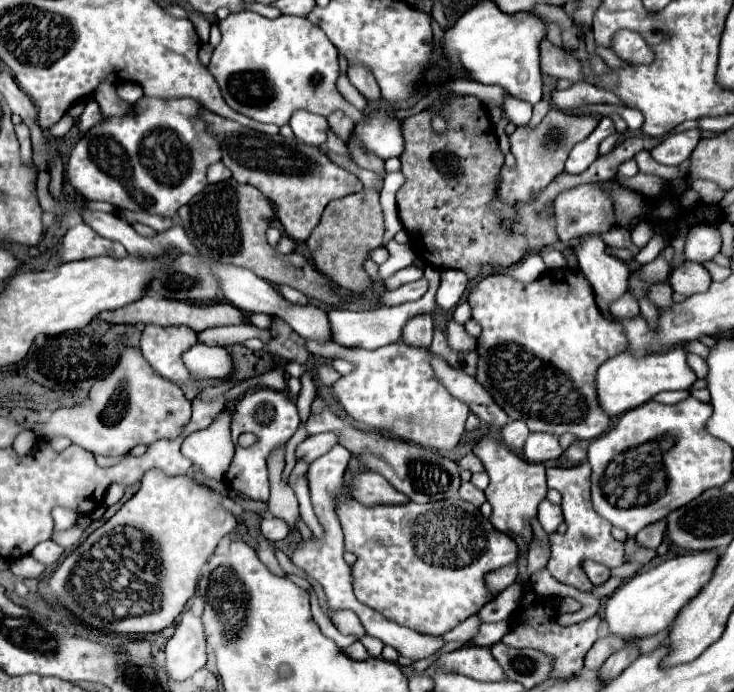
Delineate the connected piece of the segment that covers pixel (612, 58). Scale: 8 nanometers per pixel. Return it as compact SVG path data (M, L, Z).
M596 46L596 53L612 69L622 68L626 65L626 63L619 59L619 57L609 48Z

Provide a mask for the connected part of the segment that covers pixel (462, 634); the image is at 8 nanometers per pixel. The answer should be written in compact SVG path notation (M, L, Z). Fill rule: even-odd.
M472 615L472 617L468 617L464 623L460 623L456 629L452 629L452 631L444 633L444 635L442 635L442 639L444 639L446 643L448 643L448 641L468 643L468 641L472 641L472 639L476 637L476 633L478 633L480 625L482 625L482 621L478 619L478 615Z

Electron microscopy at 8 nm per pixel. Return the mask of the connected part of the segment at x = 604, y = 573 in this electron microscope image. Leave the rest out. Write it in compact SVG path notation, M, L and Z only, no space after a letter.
M586 561L584 563L584 571L588 575L588 579L594 583L594 585L602 585L610 579L610 569L606 565L600 565L596 561Z

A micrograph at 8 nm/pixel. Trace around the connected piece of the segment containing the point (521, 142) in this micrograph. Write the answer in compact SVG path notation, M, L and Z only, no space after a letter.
M550 109L548 115L538 125L538 129L518 127L510 135L512 155L516 155L516 169L502 167L498 197L510 205L534 199L544 189L544 185L548 185L556 175L564 171L564 163L572 147L580 143L582 139L586 139L596 129L596 125L598 125L598 119L592 115L570 115L558 109Z

